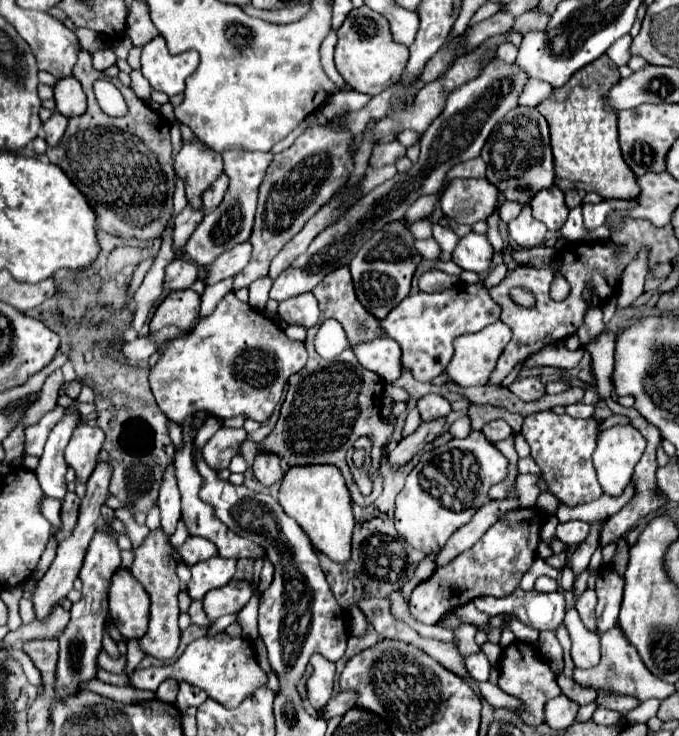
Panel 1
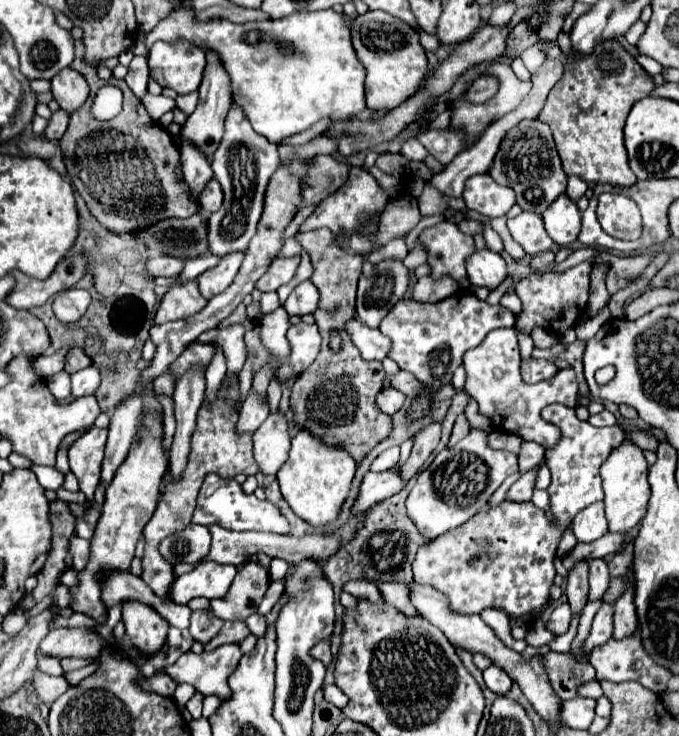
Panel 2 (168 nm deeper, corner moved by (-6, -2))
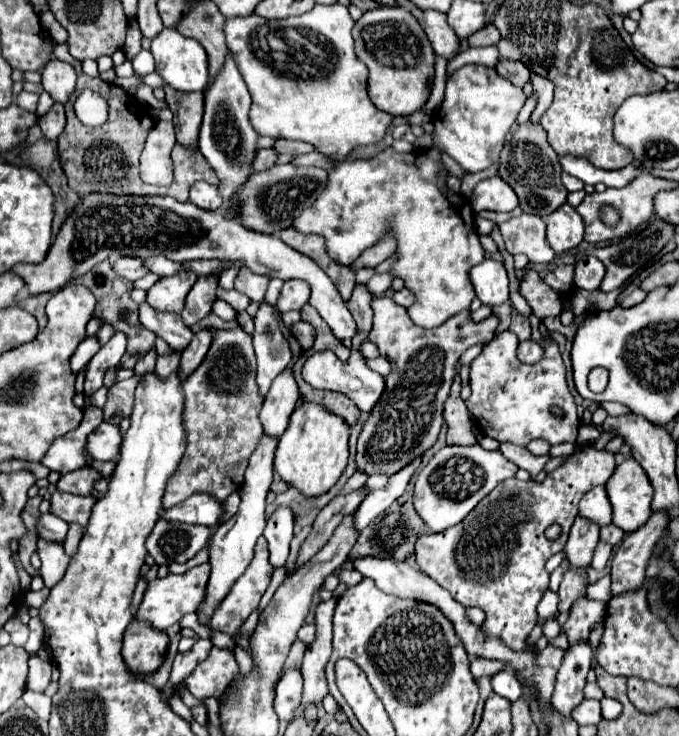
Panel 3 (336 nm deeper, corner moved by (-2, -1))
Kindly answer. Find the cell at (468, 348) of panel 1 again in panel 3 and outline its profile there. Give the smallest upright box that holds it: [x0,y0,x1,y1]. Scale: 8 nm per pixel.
[465,327,581,445]

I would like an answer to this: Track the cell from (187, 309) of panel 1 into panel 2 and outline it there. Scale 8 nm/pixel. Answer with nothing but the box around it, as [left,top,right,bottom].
[155,280,207,324]

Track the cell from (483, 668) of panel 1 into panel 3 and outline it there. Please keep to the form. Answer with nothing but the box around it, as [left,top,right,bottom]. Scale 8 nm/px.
[491,669,523,703]

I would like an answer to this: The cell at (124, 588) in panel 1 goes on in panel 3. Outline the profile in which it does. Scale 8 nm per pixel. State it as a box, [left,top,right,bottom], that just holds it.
[121,619,169,677]

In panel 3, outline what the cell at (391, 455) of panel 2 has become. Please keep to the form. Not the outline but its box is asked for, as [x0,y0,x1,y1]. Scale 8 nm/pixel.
[339,473,367,495]

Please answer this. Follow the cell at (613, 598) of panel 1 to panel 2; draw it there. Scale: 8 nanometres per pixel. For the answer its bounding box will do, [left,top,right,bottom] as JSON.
[585,602,615,654]

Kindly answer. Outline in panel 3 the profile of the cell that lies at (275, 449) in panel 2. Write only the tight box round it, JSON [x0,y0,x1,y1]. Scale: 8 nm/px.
[259,369,299,437]

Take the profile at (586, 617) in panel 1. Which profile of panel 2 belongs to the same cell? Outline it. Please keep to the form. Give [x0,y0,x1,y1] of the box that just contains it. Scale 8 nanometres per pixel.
[587,558,609,602]

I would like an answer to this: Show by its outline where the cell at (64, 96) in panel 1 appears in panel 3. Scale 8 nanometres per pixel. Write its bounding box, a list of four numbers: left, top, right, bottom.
[41,59,77,103]

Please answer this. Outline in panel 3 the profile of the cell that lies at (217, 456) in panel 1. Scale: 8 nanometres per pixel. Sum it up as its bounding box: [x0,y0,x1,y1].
[253,301,291,395]

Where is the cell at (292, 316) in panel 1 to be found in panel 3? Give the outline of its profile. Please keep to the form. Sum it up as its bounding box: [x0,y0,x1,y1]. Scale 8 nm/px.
[275,279,309,311]

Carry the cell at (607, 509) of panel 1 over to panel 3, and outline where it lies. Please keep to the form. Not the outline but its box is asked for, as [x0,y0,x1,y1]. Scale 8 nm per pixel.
[549,558,569,592]

